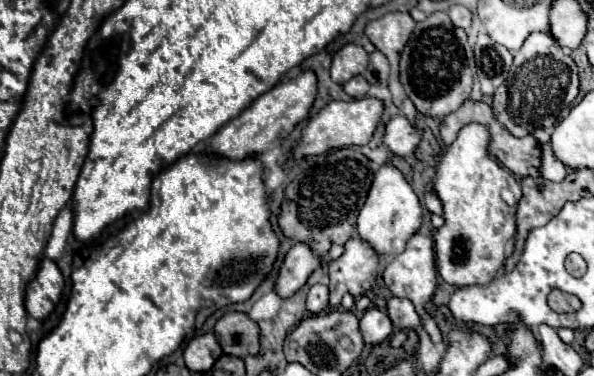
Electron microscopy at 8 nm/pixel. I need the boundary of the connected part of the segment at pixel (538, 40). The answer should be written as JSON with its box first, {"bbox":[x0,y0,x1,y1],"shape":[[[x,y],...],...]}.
{"bbox":[492,33,578,137],"shape":[[[532,33],[520,51],[514,53],[512,69],[506,81],[492,95],[492,109],[500,125],[514,137],[524,137],[540,129],[552,129],[564,109],[578,95],[578,67],[550,33]]]}

